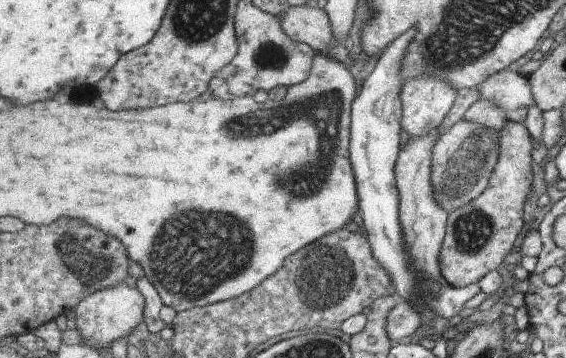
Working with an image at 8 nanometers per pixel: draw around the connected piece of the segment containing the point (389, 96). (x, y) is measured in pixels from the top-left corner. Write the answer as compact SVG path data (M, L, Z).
M411 28L408 33L399 37L389 50L378 61L372 74L363 83L359 97L355 99L351 133L351 158L355 175L358 177L361 197L363 223L371 239L375 256L394 278L397 295L403 301L420 300L431 307L430 313L438 317L452 319L464 307L466 301L474 299L482 287L480 283L457 288L450 283L432 284L426 272L415 263L411 255L410 241L402 221L402 195L397 179L397 163L401 156L403 129L403 67L406 66L407 51L419 28Z

